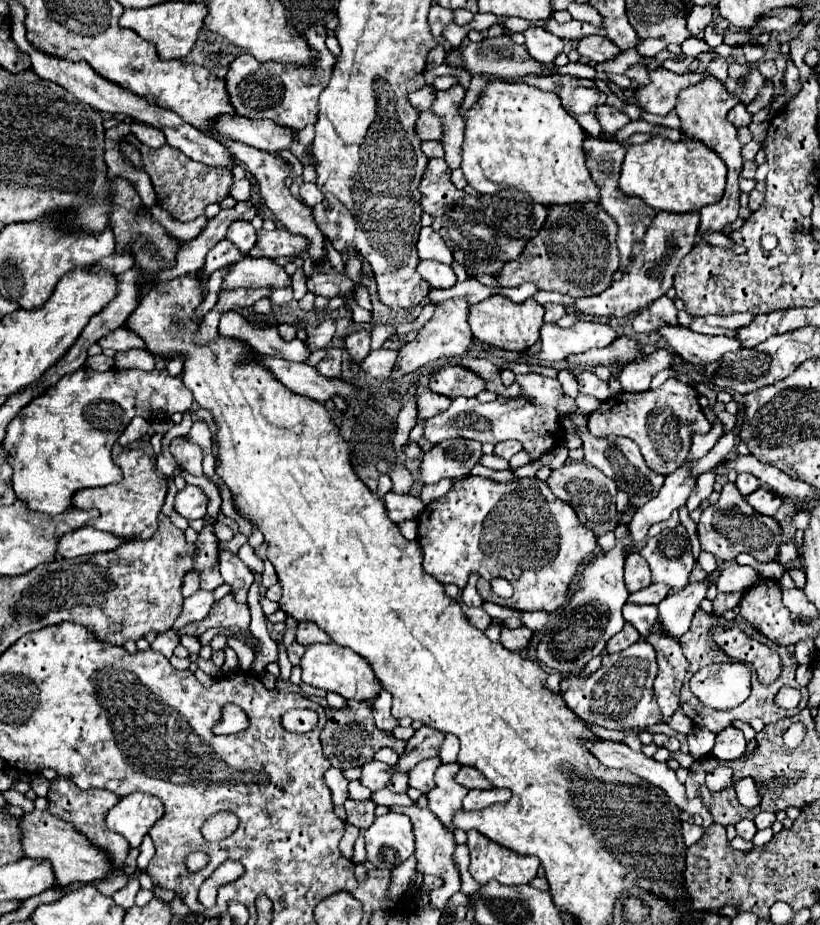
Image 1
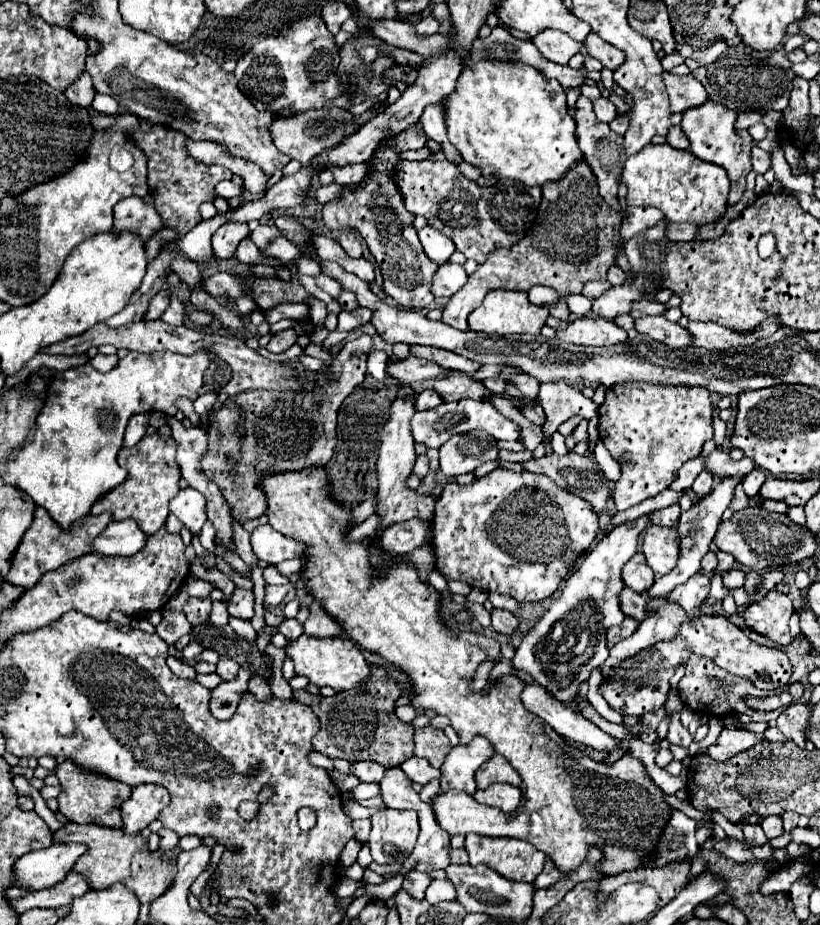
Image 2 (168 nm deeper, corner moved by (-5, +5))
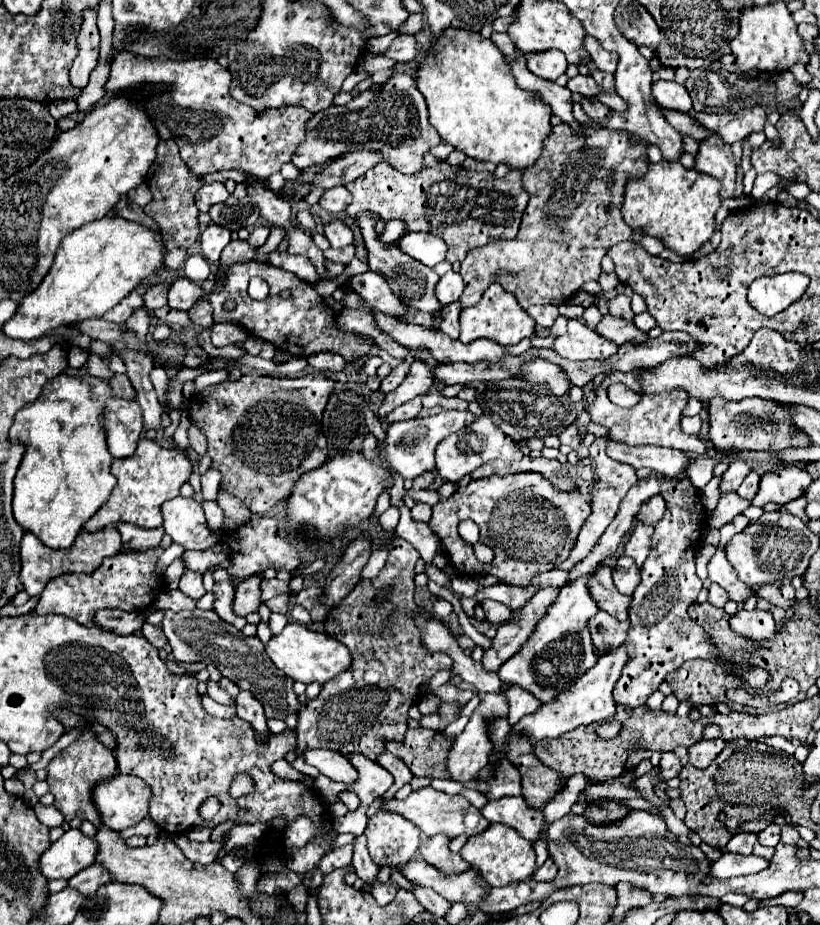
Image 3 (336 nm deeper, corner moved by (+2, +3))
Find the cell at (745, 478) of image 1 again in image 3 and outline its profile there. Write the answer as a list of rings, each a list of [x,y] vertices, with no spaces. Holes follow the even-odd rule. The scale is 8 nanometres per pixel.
[[[752,471],[752,473],[744,479],[744,483],[738,487],[736,493],[738,493],[740,497],[752,501],[752,499],[756,497],[756,493],[758,493],[758,483],[760,483],[760,475],[758,475],[756,471]]]

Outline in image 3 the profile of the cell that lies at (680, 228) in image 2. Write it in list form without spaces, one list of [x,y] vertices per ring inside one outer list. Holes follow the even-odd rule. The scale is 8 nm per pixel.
[[[642,237],[642,239],[638,241],[638,245],[640,245],[642,249],[646,249],[650,255],[660,255],[662,249],[664,249],[662,241],[656,239],[656,237]]]

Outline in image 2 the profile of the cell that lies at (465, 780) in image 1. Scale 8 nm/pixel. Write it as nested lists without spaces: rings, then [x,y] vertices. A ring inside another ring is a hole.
[[[493,755],[489,761],[485,761],[477,773],[475,773],[475,783],[477,789],[489,787],[493,783],[511,783],[511,785],[519,785],[519,775],[517,771],[507,763],[507,759],[503,759],[501,755]]]

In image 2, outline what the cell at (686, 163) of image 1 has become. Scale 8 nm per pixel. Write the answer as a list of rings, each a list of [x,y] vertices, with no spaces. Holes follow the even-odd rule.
[[[649,143],[635,155],[631,155],[623,167],[623,183],[627,185],[627,207],[629,205],[653,205],[663,211],[669,221],[709,223],[723,217],[727,209],[729,177],[727,171],[715,163],[697,159],[691,151],[675,149],[667,143]]]

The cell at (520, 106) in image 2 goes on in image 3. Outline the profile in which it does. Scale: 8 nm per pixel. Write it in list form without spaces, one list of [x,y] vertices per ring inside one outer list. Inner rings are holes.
[[[446,29],[422,57],[416,69],[416,85],[428,103],[430,123],[442,141],[472,159],[524,169],[540,157],[542,141],[552,131],[548,105],[532,93],[516,89],[508,61],[480,33]]]

